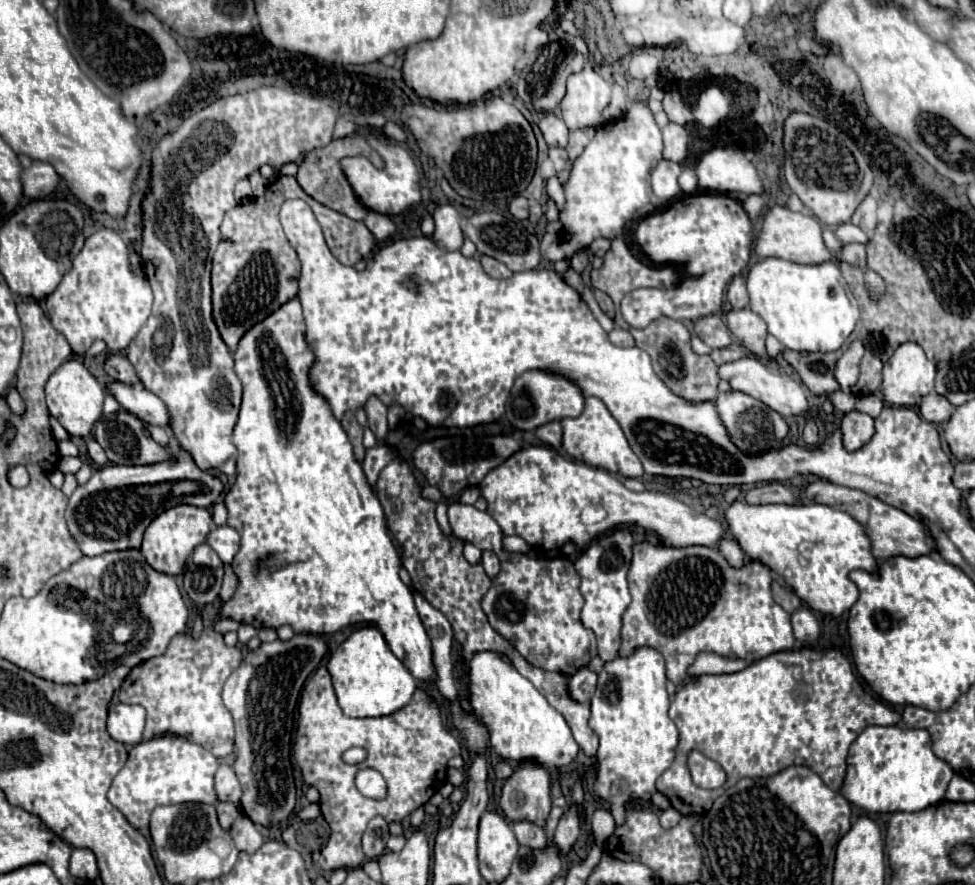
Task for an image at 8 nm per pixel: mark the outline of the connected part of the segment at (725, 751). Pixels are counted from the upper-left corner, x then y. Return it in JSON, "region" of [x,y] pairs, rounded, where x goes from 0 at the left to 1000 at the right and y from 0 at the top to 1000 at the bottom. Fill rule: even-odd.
{"region":[[[832,732],[795,737],[752,762],[721,762],[709,766],[692,784],[692,791],[686,800],[686,811],[696,823],[696,843],[692,861],[676,877],[674,893],[682,897],[688,911],[698,920],[723,920],[731,904],[748,888],[754,888],[760,879],[793,877],[799,870],[815,863],[828,863],[846,881],[850,890],[861,893],[869,870],[869,852],[875,836],[889,820],[918,820],[924,816],[922,805],[885,780],[866,739],[856,733],[838,737]],[[709,847],[717,847],[725,856],[739,863],[746,875],[746,884],[737,893],[721,893],[711,886],[705,868],[705,852]]]}

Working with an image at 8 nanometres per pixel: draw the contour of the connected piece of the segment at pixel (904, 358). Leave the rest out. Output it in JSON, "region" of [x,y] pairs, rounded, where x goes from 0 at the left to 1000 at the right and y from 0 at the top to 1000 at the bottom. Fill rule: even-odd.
{"region":[[[941,386],[924,389],[906,414],[906,434],[904,434],[906,452],[914,459],[938,459],[941,450],[945,450],[957,441],[959,420],[961,420],[959,409],[955,409],[949,402],[947,393]]]}

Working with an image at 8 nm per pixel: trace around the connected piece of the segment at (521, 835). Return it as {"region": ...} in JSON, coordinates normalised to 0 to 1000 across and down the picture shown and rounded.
{"region":[[[530,927],[524,931],[526,933],[526,942],[532,949],[534,956],[559,956],[561,947],[559,947],[559,938],[555,933],[551,933],[549,929],[543,927]]]}

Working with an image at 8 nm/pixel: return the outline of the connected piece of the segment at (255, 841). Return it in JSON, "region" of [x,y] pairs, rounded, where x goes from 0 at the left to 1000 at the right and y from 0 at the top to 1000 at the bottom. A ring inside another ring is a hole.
{"region":[[[247,920],[239,933],[237,933],[237,942],[239,942],[239,949],[241,949],[241,956],[249,963],[264,963],[268,956],[270,956],[270,945],[266,942],[266,938],[262,936],[262,931],[251,922]]]}

